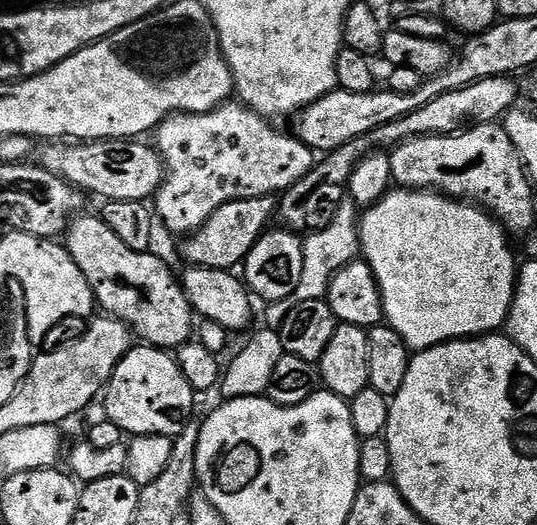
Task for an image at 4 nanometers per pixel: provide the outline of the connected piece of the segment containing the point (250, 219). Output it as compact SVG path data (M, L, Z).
M274 196L250 197L240 201L230 201L217 207L217 211L209 215L207 222L196 233L190 234L184 240L187 241L183 245L183 257L187 260L186 264L197 269L228 271L242 266L251 248L259 242L264 233L268 232L272 224L271 217L273 221L276 213L277 201Z

